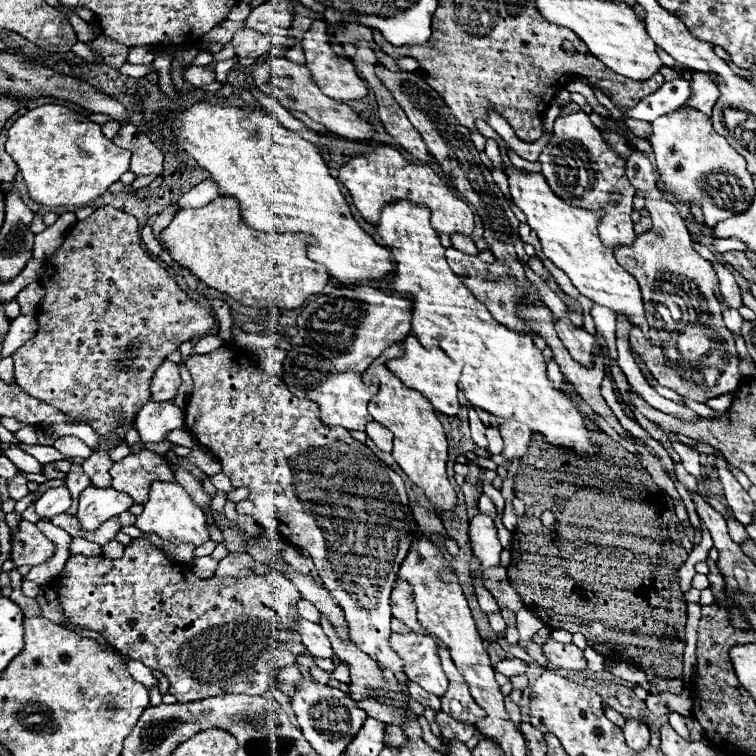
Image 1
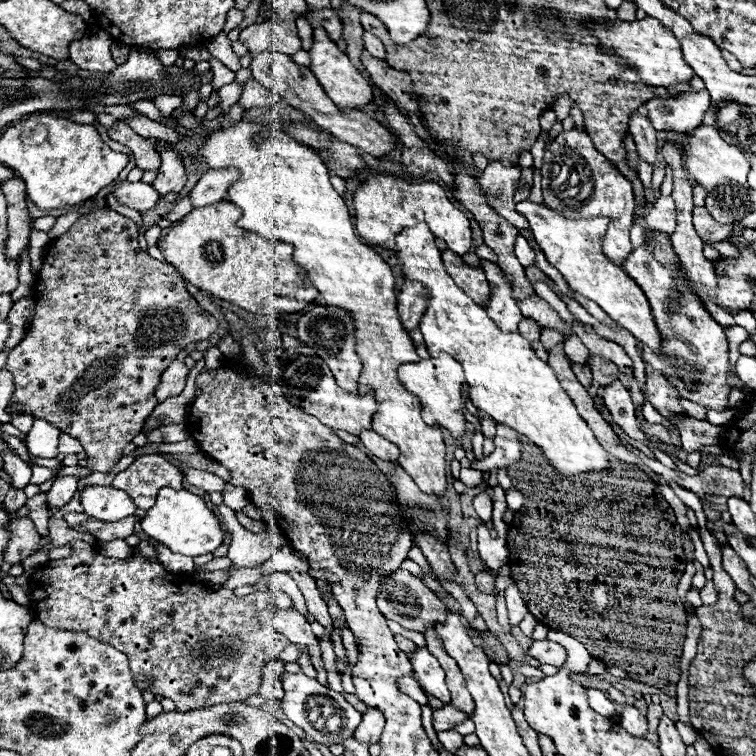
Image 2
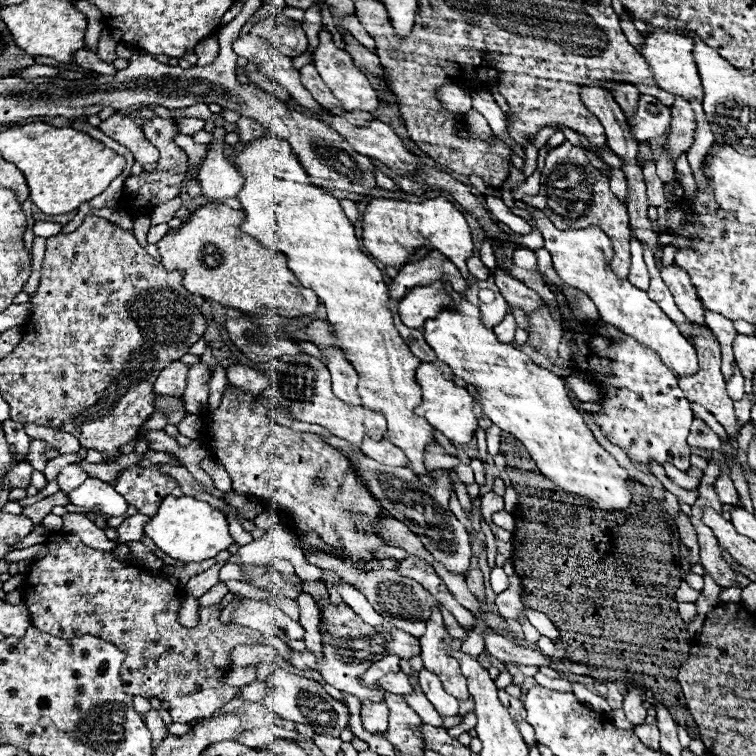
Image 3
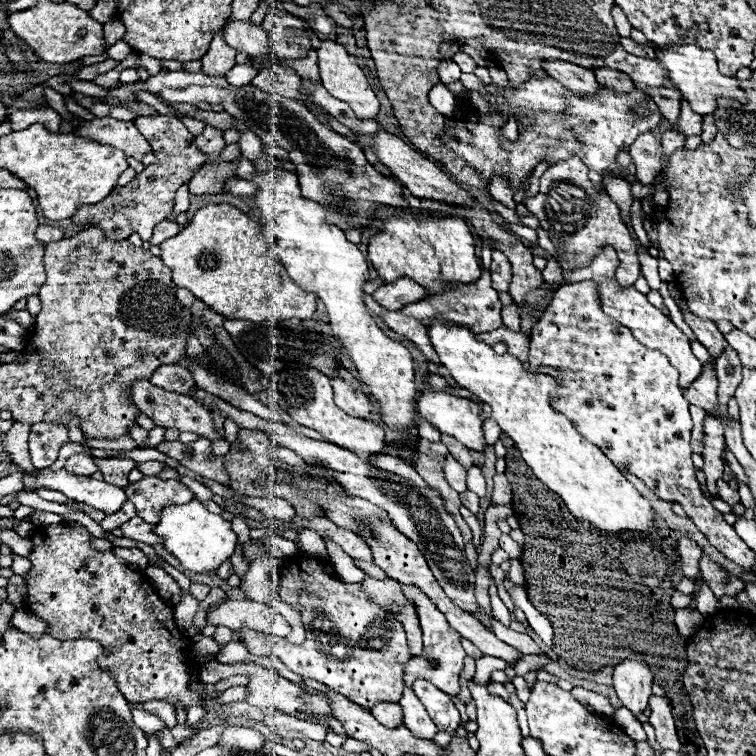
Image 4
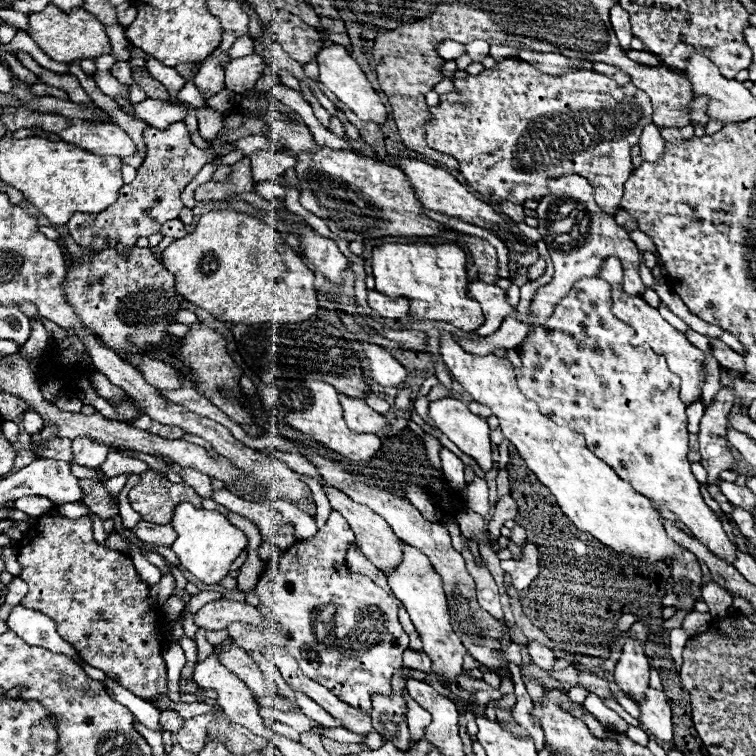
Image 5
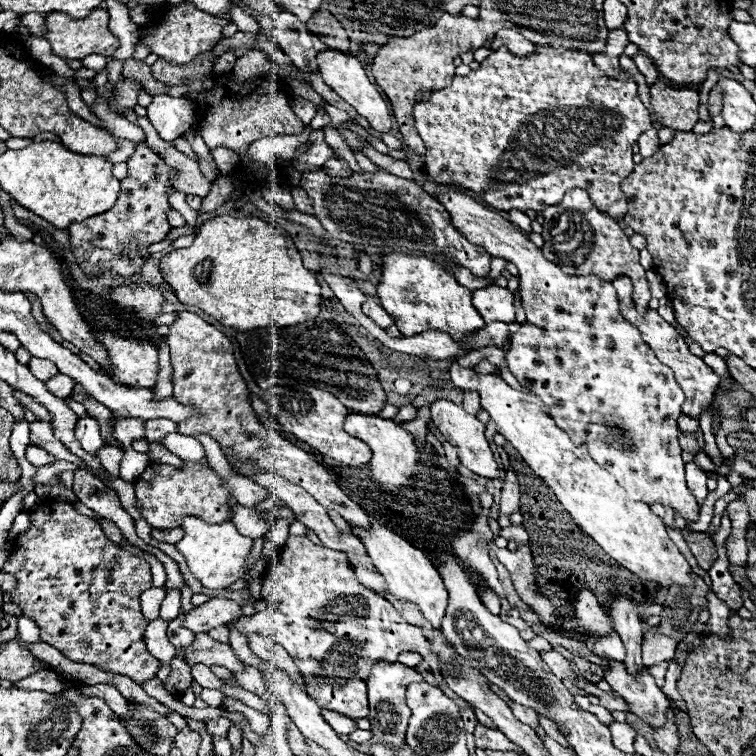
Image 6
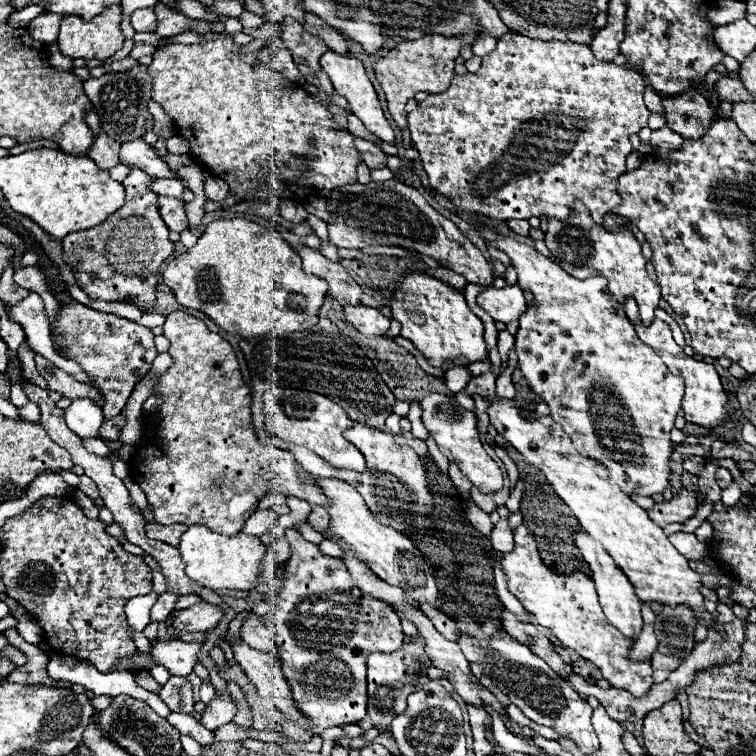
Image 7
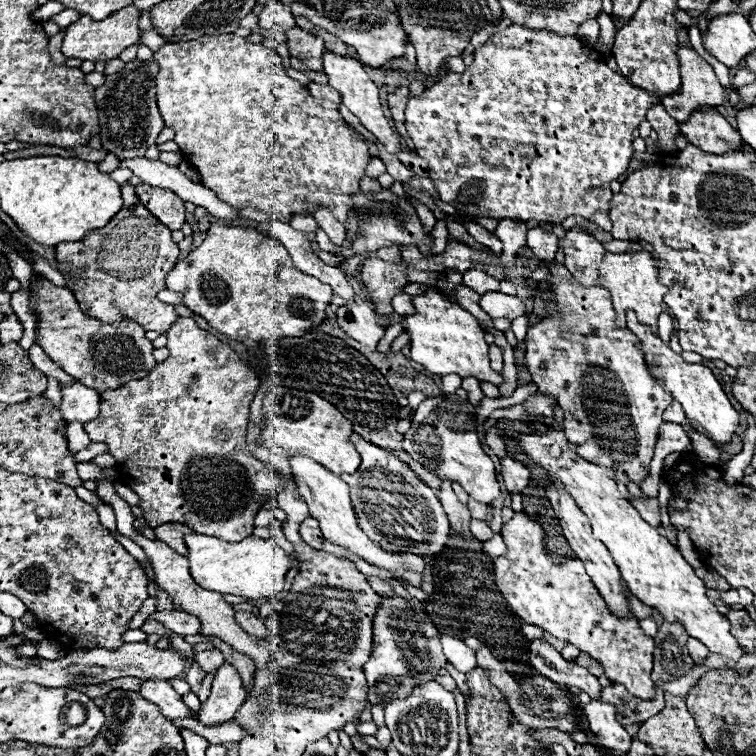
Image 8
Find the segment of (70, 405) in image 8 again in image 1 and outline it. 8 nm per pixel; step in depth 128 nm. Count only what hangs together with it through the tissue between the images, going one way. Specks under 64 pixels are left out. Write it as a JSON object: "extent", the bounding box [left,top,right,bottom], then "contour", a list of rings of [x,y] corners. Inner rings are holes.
{"extent":[34,486,72,518],"contour":[[[58,486],[58,488],[46,490],[34,506],[42,518],[50,518],[56,514],[64,514],[70,508],[70,504],[72,504],[70,490],[66,486]]]}

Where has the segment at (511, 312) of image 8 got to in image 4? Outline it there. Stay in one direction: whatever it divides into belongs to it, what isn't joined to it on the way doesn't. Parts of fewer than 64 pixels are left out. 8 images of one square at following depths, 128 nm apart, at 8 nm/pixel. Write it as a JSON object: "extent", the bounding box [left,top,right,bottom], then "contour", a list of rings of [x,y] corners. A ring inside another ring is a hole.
{"extent":[402,270,502,334],"contour":[[[484,270],[476,282],[470,283],[468,286],[448,288],[440,296],[432,296],[432,298],[424,298],[414,304],[408,304],[402,308],[402,314],[412,316],[416,320],[450,320],[450,322],[458,322],[458,324],[468,324],[473,331],[476,331],[475,334],[482,334],[502,326],[500,310],[502,310],[502,304],[500,304],[498,292],[490,286],[490,276]]]}

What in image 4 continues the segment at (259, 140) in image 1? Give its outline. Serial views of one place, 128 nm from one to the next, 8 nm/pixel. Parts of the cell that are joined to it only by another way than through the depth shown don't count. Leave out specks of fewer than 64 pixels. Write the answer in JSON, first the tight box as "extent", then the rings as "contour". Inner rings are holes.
{"extent":[252,158,414,430],"contour":[[[274,158],[270,170],[252,182],[258,184],[256,202],[268,220],[266,234],[276,238],[272,252],[276,252],[290,278],[304,290],[314,292],[326,306],[330,316],[330,328],[336,340],[344,344],[344,354],[352,358],[358,368],[360,382],[370,390],[370,396],[378,402],[382,420],[394,430],[408,430],[414,424],[414,362],[410,352],[396,340],[388,338],[370,316],[364,304],[362,286],[368,282],[368,264],[356,244],[346,240],[346,234],[324,220],[326,210],[300,196],[296,174],[282,168],[282,160]]]}

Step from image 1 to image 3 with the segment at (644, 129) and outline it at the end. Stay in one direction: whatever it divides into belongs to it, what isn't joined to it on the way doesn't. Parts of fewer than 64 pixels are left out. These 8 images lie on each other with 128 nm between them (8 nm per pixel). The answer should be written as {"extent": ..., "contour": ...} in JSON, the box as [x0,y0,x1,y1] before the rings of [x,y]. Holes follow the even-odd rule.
{"extent":[610,82,666,208],"contour":[[[620,82],[620,84],[610,86],[610,90],[612,90],[612,94],[614,94],[614,100],[616,100],[616,102],[620,104],[620,108],[624,110],[624,114],[632,116],[634,110],[636,110],[638,96],[640,96],[638,88],[636,88],[634,84],[630,84],[630,82]],[[654,162],[644,166],[644,182],[646,182],[646,198],[648,198],[648,206],[660,208],[660,206],[666,202],[666,196],[664,196],[664,182],[656,176]]]}

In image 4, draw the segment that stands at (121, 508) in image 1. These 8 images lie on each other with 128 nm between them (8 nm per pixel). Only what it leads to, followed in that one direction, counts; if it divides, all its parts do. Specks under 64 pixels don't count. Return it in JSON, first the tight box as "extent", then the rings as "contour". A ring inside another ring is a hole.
{"extent":[22,468,126,514],"contour":[[[38,468],[36,472],[24,474],[22,478],[24,490],[38,492],[42,488],[62,492],[70,500],[84,502],[88,506],[94,506],[96,510],[102,510],[104,514],[114,514],[122,508],[126,502],[126,494],[122,488],[108,484],[104,480],[94,478],[76,478],[70,472],[62,470],[50,470],[50,468]]]}

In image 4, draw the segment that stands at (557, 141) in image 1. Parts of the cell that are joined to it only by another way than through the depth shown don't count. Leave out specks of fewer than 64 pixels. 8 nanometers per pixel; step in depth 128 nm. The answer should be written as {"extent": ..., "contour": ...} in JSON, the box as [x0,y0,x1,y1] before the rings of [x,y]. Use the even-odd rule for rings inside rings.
{"extent":[524,156,640,286],"contour":[[[572,156],[570,160],[558,162],[548,168],[540,178],[540,192],[534,198],[524,200],[524,206],[540,220],[540,226],[548,232],[548,238],[558,248],[562,248],[564,254],[558,258],[560,270],[576,270],[580,266],[588,266],[588,262],[592,262],[592,258],[604,246],[612,246],[620,258],[616,280],[620,282],[620,286],[634,286],[640,276],[636,246],[632,246],[628,228],[620,220],[618,206],[606,192],[598,192],[592,186],[592,182],[588,180],[588,168],[578,156]],[[576,202],[578,208],[574,206]]]}

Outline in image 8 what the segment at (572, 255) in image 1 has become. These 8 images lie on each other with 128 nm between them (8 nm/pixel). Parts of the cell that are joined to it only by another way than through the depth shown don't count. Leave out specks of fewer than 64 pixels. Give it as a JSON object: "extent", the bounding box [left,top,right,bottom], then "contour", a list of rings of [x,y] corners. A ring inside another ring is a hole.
{"extent":[628,310,738,444],"contour":[[[628,310],[628,330],[640,338],[640,346],[644,352],[644,362],[648,362],[648,368],[652,370],[654,378],[660,378],[664,382],[664,390],[668,390],[674,400],[678,400],[686,412],[686,418],[690,420],[690,426],[694,430],[700,430],[700,434],[708,436],[714,444],[728,444],[732,440],[732,434],[738,428],[738,412],[732,408],[728,396],[724,394],[722,386],[710,372],[710,368],[702,364],[686,364],[680,354],[672,352],[658,336],[650,332],[648,326],[636,320],[636,312]]]}

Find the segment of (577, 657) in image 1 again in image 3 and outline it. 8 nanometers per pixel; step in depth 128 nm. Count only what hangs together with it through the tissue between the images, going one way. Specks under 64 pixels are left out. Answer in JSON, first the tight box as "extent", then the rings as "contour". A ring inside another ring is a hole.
{"extent":[484,630,548,666],"contour":[[[484,630],[484,646],[486,646],[486,652],[490,652],[494,658],[498,658],[504,664],[524,664],[524,666],[548,664],[548,660],[540,652],[518,646],[508,638],[496,634],[494,630]]]}

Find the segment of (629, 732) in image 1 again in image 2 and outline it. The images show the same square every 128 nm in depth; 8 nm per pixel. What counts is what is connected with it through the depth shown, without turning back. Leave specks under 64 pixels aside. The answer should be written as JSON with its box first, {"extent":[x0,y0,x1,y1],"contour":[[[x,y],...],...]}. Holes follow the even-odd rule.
{"extent":[620,706,648,736],"contour":[[[626,706],[622,716],[620,716],[620,724],[624,730],[628,730],[632,736],[646,736],[648,726],[646,726],[646,716],[634,708],[634,706]]]}

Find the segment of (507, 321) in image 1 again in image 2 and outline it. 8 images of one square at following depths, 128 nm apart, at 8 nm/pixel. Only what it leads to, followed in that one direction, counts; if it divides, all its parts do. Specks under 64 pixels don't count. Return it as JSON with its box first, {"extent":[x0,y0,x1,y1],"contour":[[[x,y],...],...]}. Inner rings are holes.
{"extent":[442,250,490,302],"contour":[[[444,250],[442,252],[442,260],[444,260],[444,266],[446,266],[446,272],[454,278],[454,282],[476,302],[480,300],[488,300],[490,298],[490,284],[484,276],[482,270],[476,270],[476,268],[470,268],[466,266],[460,256],[456,256],[454,252],[450,250]]]}

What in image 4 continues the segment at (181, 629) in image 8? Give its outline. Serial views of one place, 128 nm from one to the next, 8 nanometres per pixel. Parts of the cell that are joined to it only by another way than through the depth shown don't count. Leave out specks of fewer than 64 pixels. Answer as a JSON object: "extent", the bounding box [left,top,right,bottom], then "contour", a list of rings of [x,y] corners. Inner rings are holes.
{"extent":[206,600,290,636],"contour":[[[226,600],[218,608],[214,608],[206,620],[214,626],[228,626],[230,630],[236,628],[252,628],[262,634],[274,636],[288,636],[290,624],[282,618],[282,614],[266,604],[254,600]]]}

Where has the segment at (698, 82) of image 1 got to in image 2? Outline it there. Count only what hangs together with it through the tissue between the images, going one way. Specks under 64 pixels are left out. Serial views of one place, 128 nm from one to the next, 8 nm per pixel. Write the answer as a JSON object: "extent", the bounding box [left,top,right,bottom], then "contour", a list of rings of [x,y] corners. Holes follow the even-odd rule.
{"extent":[646,92,708,132],"contour":[[[708,92],[700,94],[682,94],[678,100],[676,98],[652,98],[646,102],[648,110],[648,120],[656,128],[656,132],[664,130],[694,130],[696,126],[702,124],[704,112],[708,110]]]}

